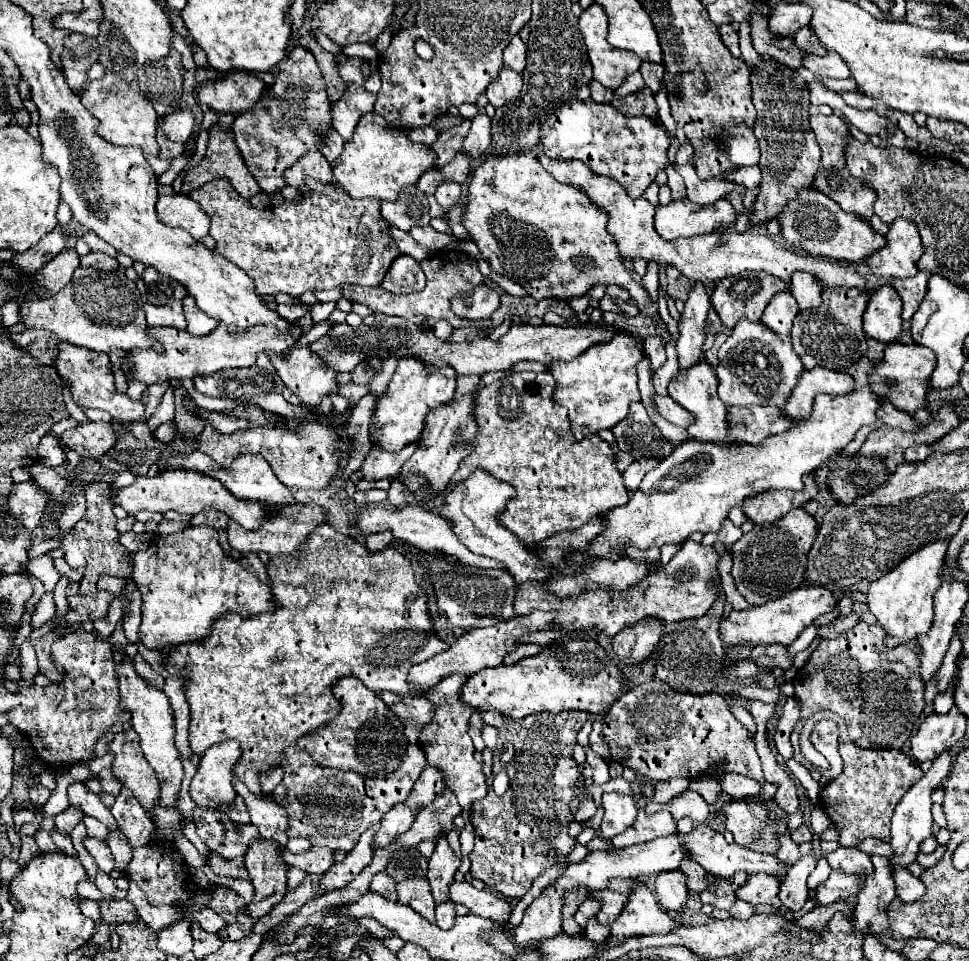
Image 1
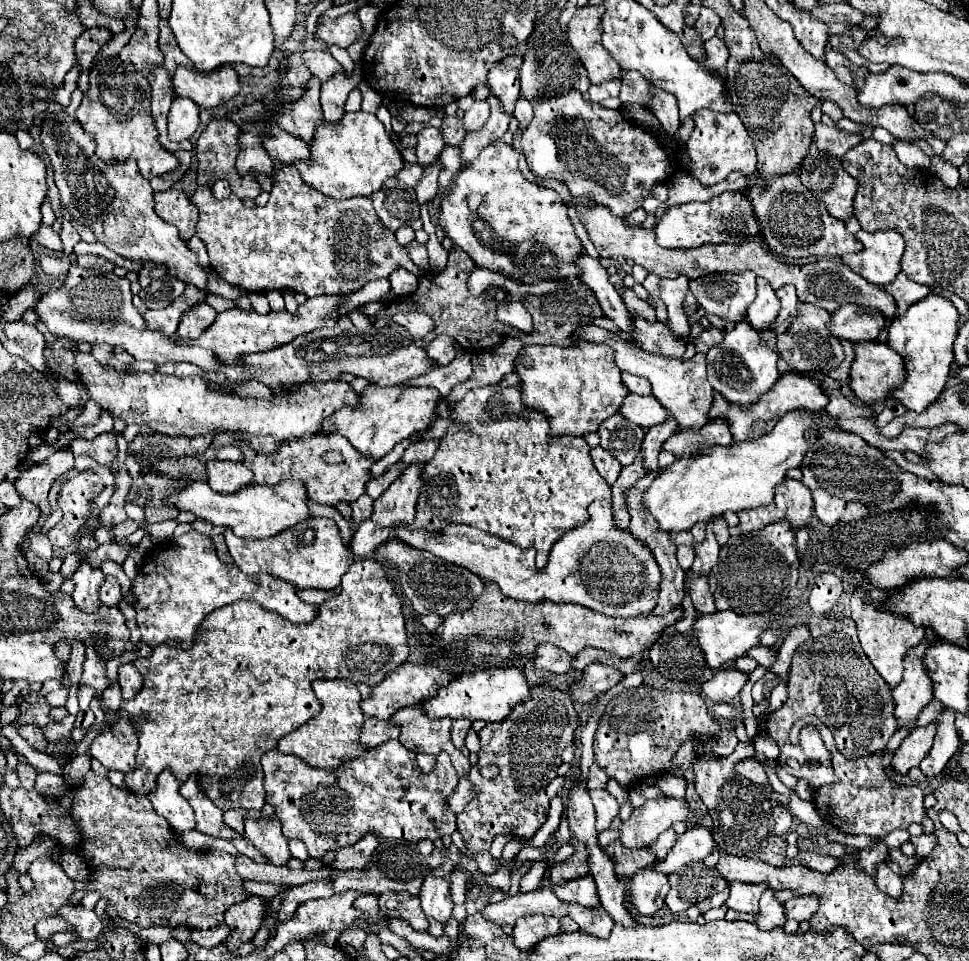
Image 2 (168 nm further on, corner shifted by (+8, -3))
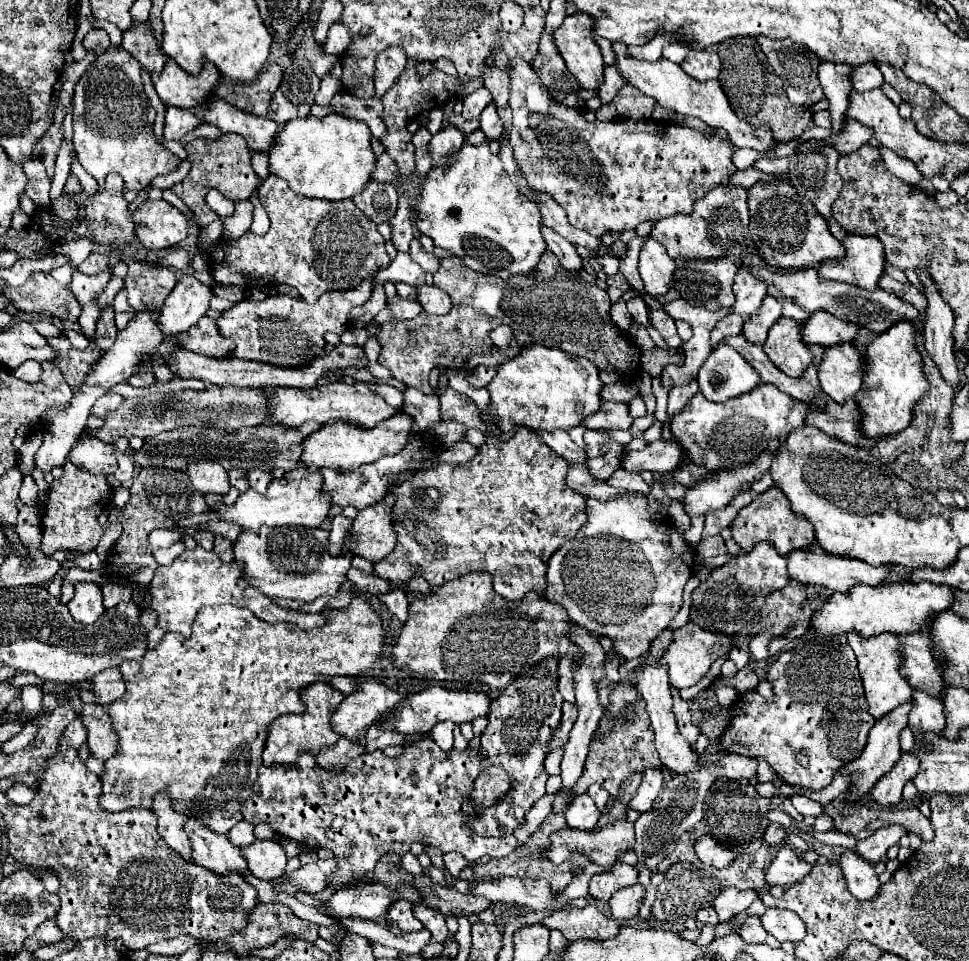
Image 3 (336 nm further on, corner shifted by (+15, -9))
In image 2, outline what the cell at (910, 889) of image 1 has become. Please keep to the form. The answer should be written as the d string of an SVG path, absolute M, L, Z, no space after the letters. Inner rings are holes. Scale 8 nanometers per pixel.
M883 862L877 866L877 876L875 876L875 882L877 882L877 888L891 896L891 898L899 898L903 896L903 880L891 872L891 868Z

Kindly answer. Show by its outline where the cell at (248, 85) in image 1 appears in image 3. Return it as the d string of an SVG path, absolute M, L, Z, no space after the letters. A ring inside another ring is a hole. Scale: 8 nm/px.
M168 58L160 74L152 74L152 84L166 106L194 108L208 100L220 74L212 62L206 62L202 72L192 76L178 66L176 60Z

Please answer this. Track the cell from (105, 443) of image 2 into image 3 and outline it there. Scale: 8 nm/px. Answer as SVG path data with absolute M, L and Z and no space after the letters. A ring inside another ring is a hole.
M80 438L78 444L70 452L72 464L90 472L90 474L114 474L118 468L116 462L116 446L106 444L98 438Z

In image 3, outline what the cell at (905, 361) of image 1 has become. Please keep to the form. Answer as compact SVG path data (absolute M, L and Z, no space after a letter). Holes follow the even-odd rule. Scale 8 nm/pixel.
M836 344L824 350L824 358L818 366L818 380L822 392L834 402L842 404L860 390L864 358L852 344Z

